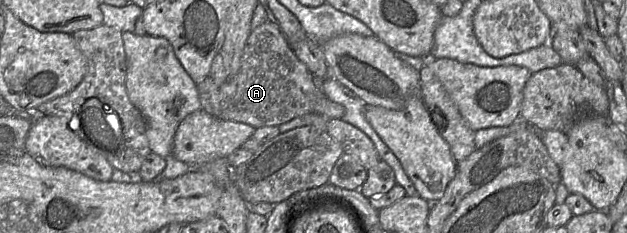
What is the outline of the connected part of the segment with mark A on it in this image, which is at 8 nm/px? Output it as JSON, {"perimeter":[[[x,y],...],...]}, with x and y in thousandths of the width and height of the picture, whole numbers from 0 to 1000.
{"perimeter":[[[424,90],[399,142],[378,318],[344,365],[332,326],[314,361],[321,468],[360,519],[397,532],[405,549],[447,541],[499,481],[504,335],[469,232],[445,116]]]}

